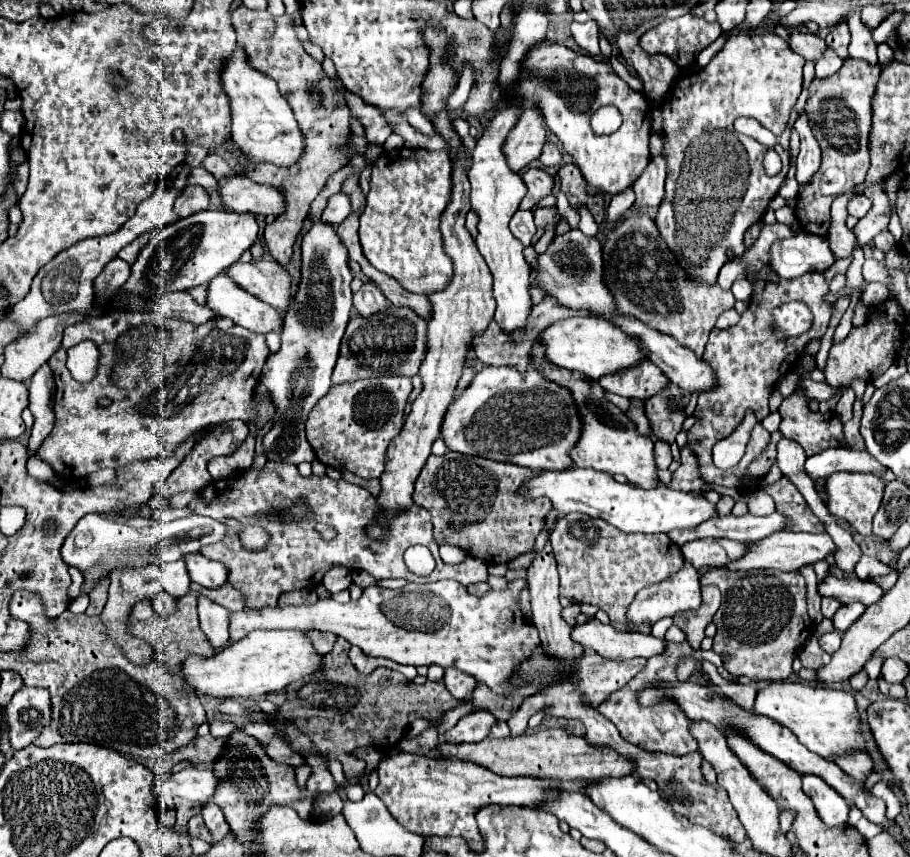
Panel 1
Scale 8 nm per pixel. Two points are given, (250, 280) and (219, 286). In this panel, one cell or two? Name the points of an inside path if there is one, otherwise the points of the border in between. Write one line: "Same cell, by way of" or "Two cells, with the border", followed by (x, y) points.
Two cells, with the border (227, 270), (230, 277), (244, 291), (251, 293), (260, 301), (268, 303), (268, 305), (271, 305), (283, 314)

